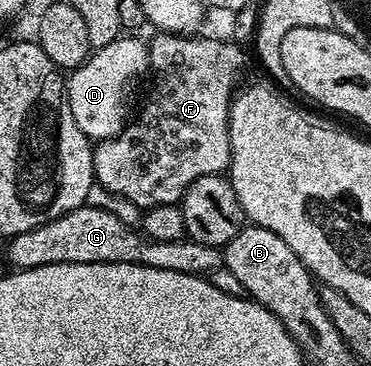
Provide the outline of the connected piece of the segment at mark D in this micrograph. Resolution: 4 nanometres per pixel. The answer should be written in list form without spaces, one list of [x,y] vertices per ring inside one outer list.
[[[122,35],[107,43],[102,49],[93,49],[89,58],[68,74],[65,93],[69,97],[71,115],[79,123],[79,131],[90,142],[106,141],[125,130],[130,120],[129,100],[133,88],[149,69],[149,47],[137,35]]]

